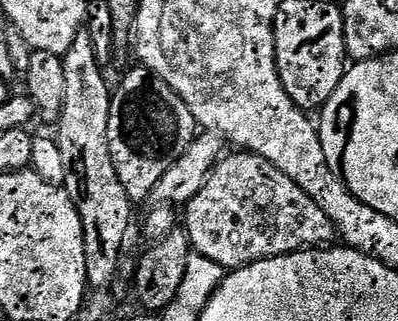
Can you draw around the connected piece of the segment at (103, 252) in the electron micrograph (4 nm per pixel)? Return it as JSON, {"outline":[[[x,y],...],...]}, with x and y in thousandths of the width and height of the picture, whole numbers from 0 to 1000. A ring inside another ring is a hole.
{"outline":[[[211,93],[183,118],[183,143],[156,174],[163,206],[163,330],[143,389],[148,464],[163,492],[168,558],[163,583],[188,614],[198,645],[219,794],[219,869],[226,894],[259,903],[289,872],[309,822],[309,769],[329,723],[334,639],[314,579],[294,555],[274,455],[274,355],[279,352],[281,265],[269,265],[239,125]]]}

